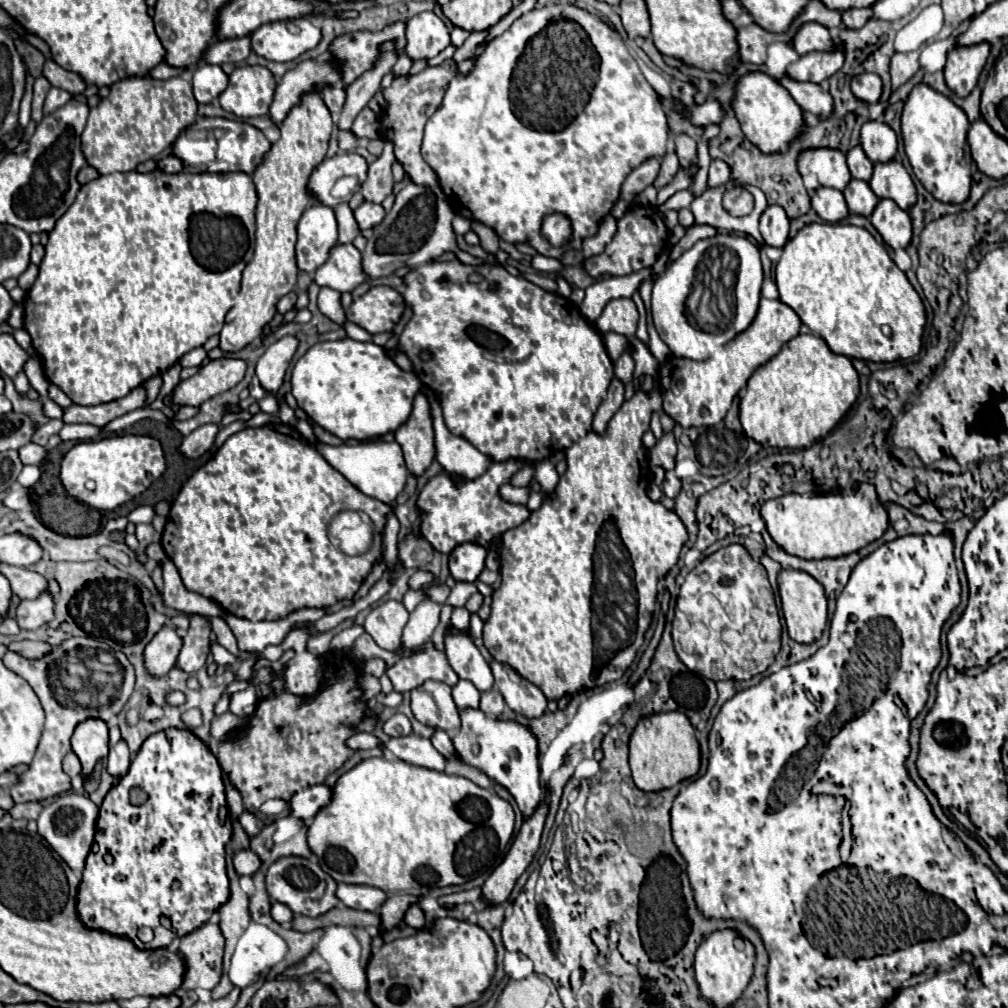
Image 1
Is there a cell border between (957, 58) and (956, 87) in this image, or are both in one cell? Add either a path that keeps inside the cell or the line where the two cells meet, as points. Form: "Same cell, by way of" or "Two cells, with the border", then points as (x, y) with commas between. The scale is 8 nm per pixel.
Same cell, by way of (949, 72)

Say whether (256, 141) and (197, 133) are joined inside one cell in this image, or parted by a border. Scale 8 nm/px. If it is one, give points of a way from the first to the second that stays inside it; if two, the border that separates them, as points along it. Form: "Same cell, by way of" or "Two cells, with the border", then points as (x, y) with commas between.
Same cell, by way of (249, 131), (217, 124)

